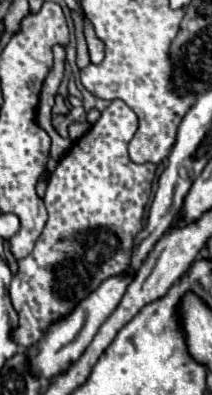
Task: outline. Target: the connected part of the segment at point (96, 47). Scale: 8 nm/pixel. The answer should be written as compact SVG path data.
M84 16L84 34L86 34L86 42L88 42L90 60L94 64L102 64L102 40L98 40L98 36L94 36L94 28L90 28L90 20L86 20L86 16Z

